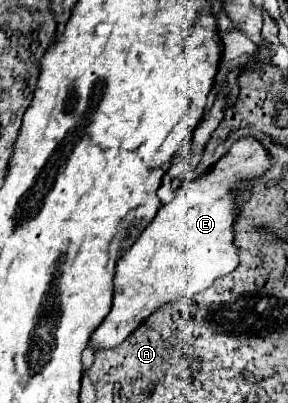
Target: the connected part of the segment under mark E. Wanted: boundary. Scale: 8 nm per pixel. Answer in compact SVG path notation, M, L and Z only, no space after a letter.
M254 137L240 139L210 173L184 183L176 197L158 209L158 213L184 215L182 219L154 219L138 241L122 253L116 265L112 309L90 341L94 351L118 347L162 303L178 297L194 297L210 287L214 279L236 269L238 253L232 229L232 217L236 213L234 191L242 189L244 181L260 177L270 165L270 153Z

